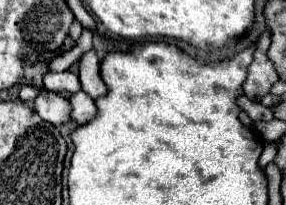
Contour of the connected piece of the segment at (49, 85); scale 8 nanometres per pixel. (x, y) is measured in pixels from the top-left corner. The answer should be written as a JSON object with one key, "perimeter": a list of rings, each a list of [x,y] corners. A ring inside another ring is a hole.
{"perimeter":[[[61,71],[61,73],[47,73],[45,75],[45,89],[55,93],[77,93],[81,91],[81,83],[77,73]]]}

